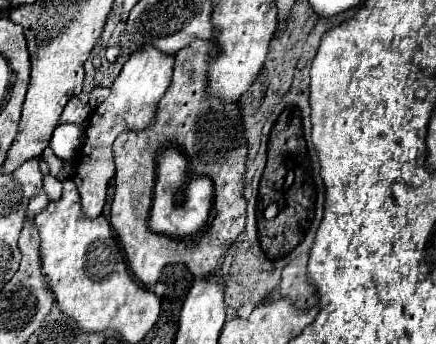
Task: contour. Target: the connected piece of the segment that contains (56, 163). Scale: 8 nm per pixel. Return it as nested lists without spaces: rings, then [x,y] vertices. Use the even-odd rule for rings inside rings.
[[[50,148],[44,150],[42,158],[46,160],[46,164],[48,164],[48,168],[50,168],[50,174],[52,174],[52,176],[58,176],[58,172],[62,170],[62,164],[64,164],[64,162],[62,162],[60,158],[56,158],[54,152],[50,152]]]

